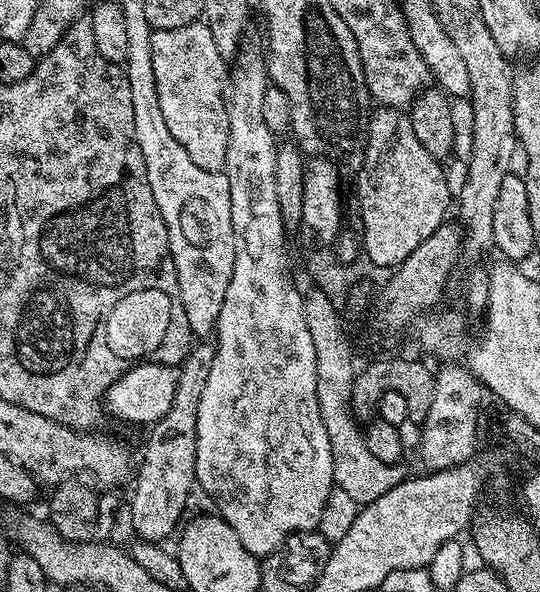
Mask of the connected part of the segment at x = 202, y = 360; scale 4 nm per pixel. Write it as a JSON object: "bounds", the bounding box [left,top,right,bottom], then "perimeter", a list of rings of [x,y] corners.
{"bounds":[130,342,215,542],"perimeter":[[[200,342],[189,352],[184,363],[179,365],[180,381],[178,390],[174,390],[174,402],[170,410],[156,424],[151,425],[148,441],[144,444],[144,457],[140,460],[140,469],[135,469],[136,485],[132,488],[130,505],[133,510],[135,535],[142,540],[164,542],[164,539],[177,531],[181,523],[180,515],[188,504],[188,495],[196,484],[196,435],[198,434],[198,402],[202,402],[202,390],[206,386],[206,378],[210,378],[210,366],[214,362],[215,347],[211,343]]]}

